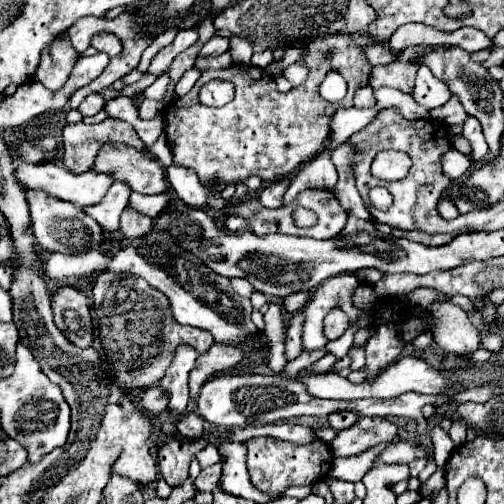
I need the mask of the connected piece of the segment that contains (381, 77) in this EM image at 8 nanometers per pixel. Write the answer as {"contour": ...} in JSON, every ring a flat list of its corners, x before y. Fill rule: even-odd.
{"contour":[[395,59,389,65,373,67,371,77,369,77,369,85,373,89,395,87,403,93,412,94,415,86,415,75,417,75,417,63]]}

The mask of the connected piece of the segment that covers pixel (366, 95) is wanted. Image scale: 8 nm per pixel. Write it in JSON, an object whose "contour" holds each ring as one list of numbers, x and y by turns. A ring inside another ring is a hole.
{"contour":[[369,85,357,89,355,93,355,107,373,107,375,105,375,97,373,97,373,89]]}

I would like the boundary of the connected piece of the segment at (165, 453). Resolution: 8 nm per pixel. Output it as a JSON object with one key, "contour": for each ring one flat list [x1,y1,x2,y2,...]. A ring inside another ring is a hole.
{"contour":[[171,435,157,451,157,463,159,463,161,477,173,487,181,485,189,477,191,457,197,455,197,451,205,449,207,443,209,441,205,437,197,439,195,443,187,443,187,441,181,441,179,437]]}

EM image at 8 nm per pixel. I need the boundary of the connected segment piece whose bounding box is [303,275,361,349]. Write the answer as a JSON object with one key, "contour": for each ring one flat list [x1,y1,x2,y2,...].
{"contour":[[337,275,337,277,327,279,323,285,317,287,317,291,311,293,309,303,303,307,303,313,305,313,303,349,323,349,323,347,325,347,327,339,325,339,325,335,323,335,323,317,327,315,327,311,331,311,331,307,341,307,341,309,349,315,349,321,351,321,351,323,361,315,361,309,353,307,353,303,351,303,351,295,353,295,353,291,355,291,357,285,359,285,359,281,357,281,355,275]]}

